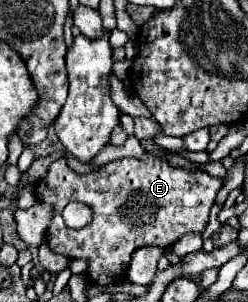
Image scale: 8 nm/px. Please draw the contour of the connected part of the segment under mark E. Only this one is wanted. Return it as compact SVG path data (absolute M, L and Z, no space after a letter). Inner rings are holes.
M145 153L141 159L117 159L93 173L79 175L75 173L65 159L57 159L51 163L49 173L35 185L35 197L43 203L51 203L55 207L55 215L47 229L47 243L55 253L63 253L69 259L87 259L87 279L95 285L109 285L109 283L123 283L127 281L127 267L135 249L145 245L173 245L185 233L201 233L209 221L209 211L215 203L217 191L223 187L219 177L211 177L205 171L189 171L185 167L171 167L165 157L157 157L153 153ZM79 201L93 209L93 219L89 225L81 229L69 229L63 219L61 211L67 203Z

